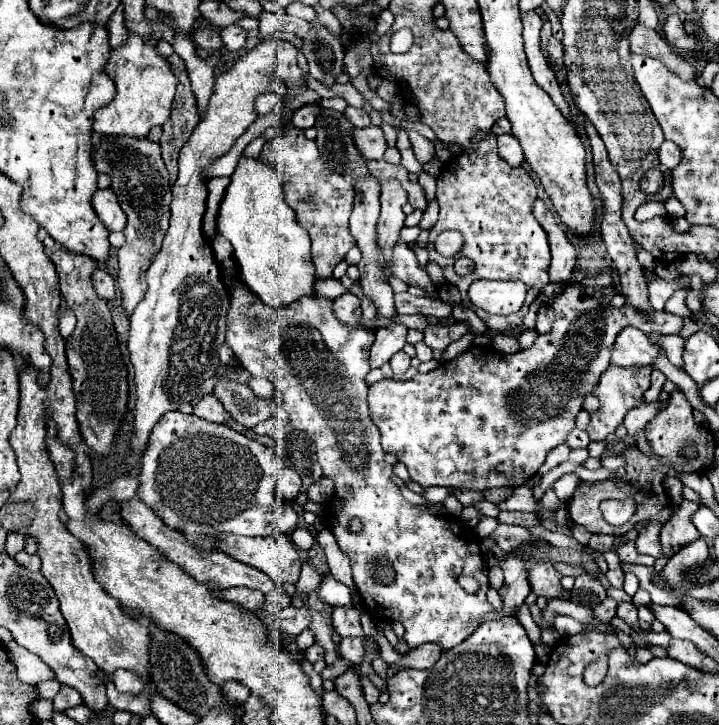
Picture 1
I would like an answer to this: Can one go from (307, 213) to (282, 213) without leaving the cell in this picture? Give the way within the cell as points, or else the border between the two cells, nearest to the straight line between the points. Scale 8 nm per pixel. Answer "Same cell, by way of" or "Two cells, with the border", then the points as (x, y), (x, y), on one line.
Two cells, with the border (284, 196), (286, 204), (297, 214), (299, 225), (310, 235), (311, 255), (315, 264), (317, 279)

